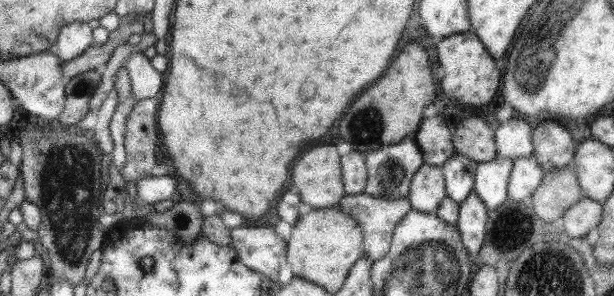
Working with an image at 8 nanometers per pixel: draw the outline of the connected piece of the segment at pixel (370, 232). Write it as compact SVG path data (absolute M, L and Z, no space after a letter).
M364 193L356 195L344 195L336 207L342 213L348 213L358 225L362 227L362 257L381 260L390 249L390 240L393 239L394 228L401 223L406 212L410 211L409 202L406 198L395 201L387 201L382 198L367 197Z

